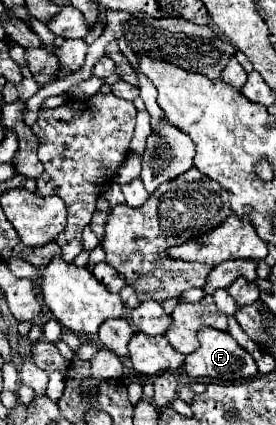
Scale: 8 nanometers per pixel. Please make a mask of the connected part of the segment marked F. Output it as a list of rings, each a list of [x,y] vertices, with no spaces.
[[[202,327],[198,331],[198,339],[200,339],[200,347],[194,353],[186,355],[186,361],[184,361],[184,371],[190,377],[210,377],[210,379],[218,379],[222,383],[238,383],[238,381],[258,375],[256,361],[252,359],[252,355],[246,349],[242,349],[234,341],[234,337],[230,333],[218,331],[212,327]]]

